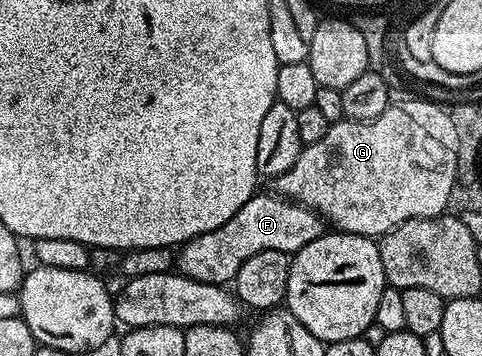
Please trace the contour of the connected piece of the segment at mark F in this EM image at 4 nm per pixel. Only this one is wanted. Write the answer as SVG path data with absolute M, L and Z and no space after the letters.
M279 193L253 195L226 225L218 225L218 229L210 229L210 233L202 233L189 243L183 244L178 251L179 274L203 283L228 285L235 280L238 269L254 253L262 253L266 249L278 249L291 256L301 251L310 241L325 234L325 220L316 211L303 207L293 199L285 199Z

